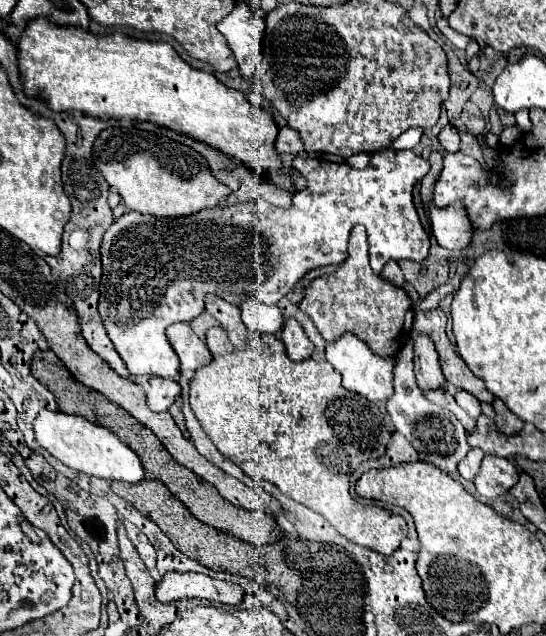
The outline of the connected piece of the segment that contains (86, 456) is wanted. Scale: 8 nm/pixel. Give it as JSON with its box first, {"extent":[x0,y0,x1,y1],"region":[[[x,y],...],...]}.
{"extent":[34,410,144,484],"region":[[[42,410],[34,420],[34,432],[42,448],[46,448],[54,458],[58,458],[62,464],[76,472],[104,480],[124,480],[130,484],[138,484],[144,478],[140,458],[124,442],[120,442],[114,432],[92,424],[86,418]]]}

